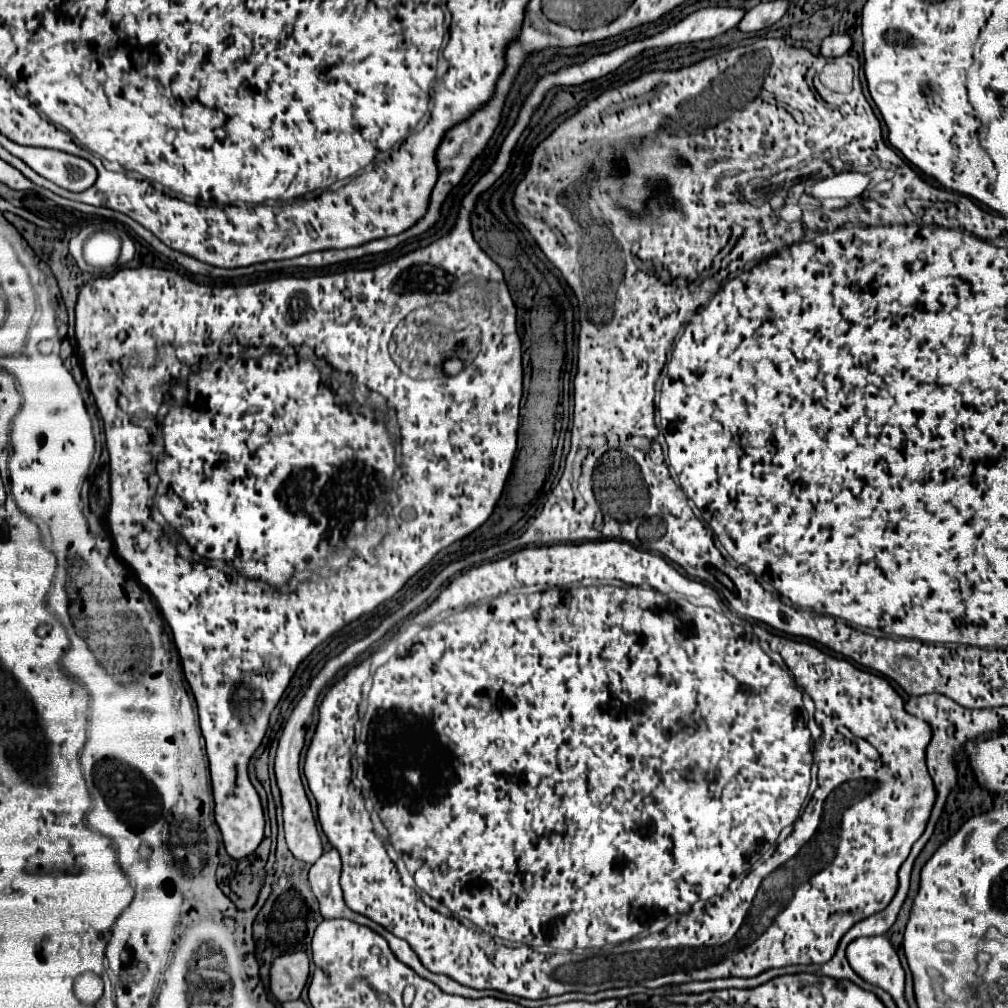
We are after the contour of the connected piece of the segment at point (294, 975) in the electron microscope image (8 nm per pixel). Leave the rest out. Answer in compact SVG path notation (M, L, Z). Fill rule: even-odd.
M280 955L270 969L274 997L280 1003L298 999L308 981L308 973L308 961L304 961L304 955Z

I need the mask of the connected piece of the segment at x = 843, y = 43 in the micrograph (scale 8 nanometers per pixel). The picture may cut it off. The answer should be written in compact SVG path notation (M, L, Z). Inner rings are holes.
M832 33L830 37L826 37L820 45L820 55L822 57L840 57L844 53L848 53L848 49L852 47L852 41L848 35L842 33Z

